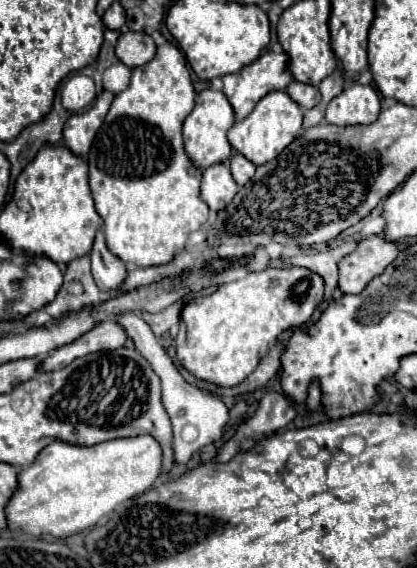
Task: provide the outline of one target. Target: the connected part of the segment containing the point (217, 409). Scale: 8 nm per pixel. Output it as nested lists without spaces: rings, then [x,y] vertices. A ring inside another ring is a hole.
[[[123,313],[117,317],[119,325],[125,327],[127,335],[133,339],[135,343],[135,349],[151,363],[153,371],[159,375],[161,379],[161,385],[163,385],[163,405],[165,405],[165,411],[169,413],[169,419],[173,423],[173,455],[175,455],[175,463],[179,465],[185,465],[193,451],[217,441],[223,433],[223,427],[229,419],[229,411],[225,407],[225,403],[221,399],[217,399],[215,395],[207,393],[207,391],[201,391],[193,385],[189,385],[181,373],[177,371],[173,359],[169,357],[169,353],[165,351],[165,347],[157,341],[157,337],[153,335],[153,331],[149,329],[149,325],[135,313]]]

